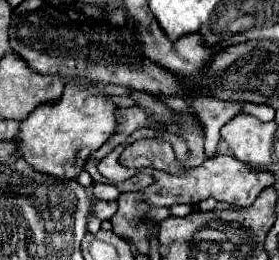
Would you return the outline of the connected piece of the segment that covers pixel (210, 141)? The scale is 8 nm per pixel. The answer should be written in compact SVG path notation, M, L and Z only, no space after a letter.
M199 98L199 102L189 102L197 110L197 118L203 122L205 130L205 156L213 158L217 154L219 130L231 116L241 112L241 102L215 102L215 98Z

